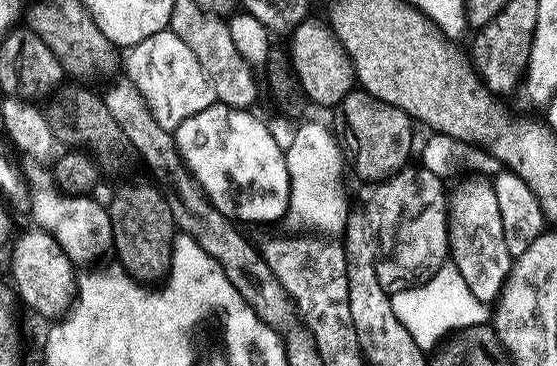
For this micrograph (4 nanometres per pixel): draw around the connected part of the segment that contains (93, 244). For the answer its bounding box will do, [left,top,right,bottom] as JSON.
[23,158,113,264]

